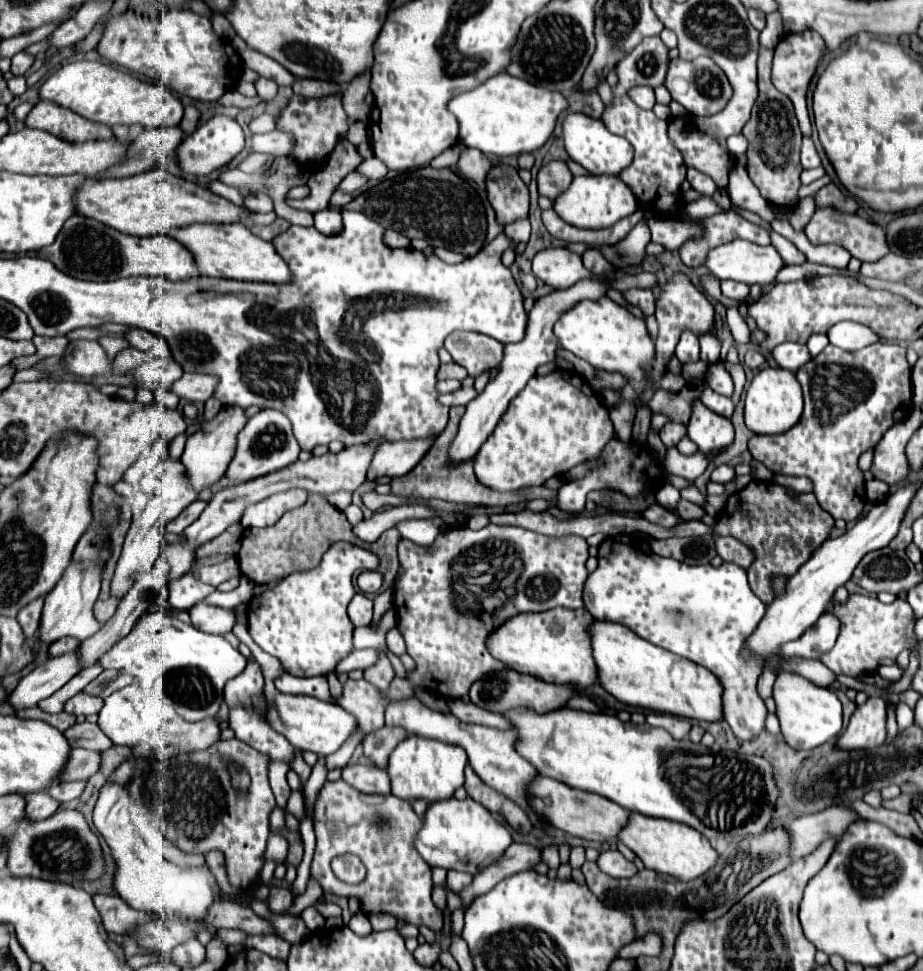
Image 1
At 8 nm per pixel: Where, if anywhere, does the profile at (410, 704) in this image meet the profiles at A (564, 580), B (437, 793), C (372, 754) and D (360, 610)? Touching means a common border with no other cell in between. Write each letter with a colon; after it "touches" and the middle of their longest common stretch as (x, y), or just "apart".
A: touches (403, 698)
B: touches (443, 743)
C: touches (398, 727)
D: apart

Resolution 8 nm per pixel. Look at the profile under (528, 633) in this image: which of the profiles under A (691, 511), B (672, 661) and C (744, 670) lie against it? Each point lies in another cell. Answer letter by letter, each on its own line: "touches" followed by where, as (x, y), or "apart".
A: apart
B: touches (591, 649)
C: touches (589, 612)

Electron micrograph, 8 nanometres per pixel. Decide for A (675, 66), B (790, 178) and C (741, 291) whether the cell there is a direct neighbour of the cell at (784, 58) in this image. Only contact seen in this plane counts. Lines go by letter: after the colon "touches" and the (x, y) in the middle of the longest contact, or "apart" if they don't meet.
A: apart
B: touches (784, 94)
C: apart

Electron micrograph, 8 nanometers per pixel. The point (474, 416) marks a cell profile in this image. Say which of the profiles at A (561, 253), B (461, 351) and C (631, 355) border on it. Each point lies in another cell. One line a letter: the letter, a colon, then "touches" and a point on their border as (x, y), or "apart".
A: touches (574, 283)
B: touches (502, 355)
C: touches (566, 311)

